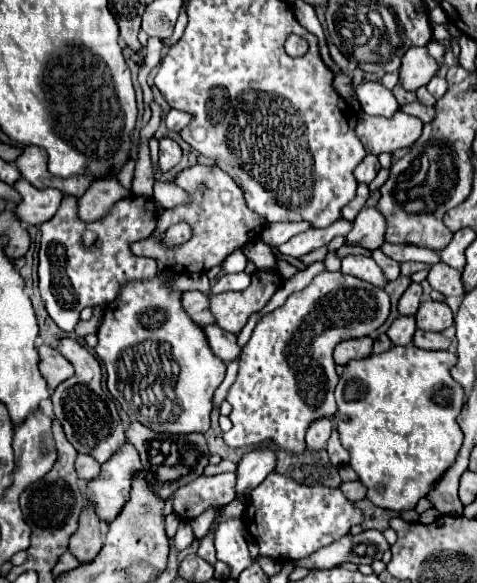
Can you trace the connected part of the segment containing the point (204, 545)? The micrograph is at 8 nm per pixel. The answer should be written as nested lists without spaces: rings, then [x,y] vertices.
[[[211,526],[211,530],[209,530],[209,534],[201,540],[201,546],[199,546],[199,556],[205,560],[205,562],[209,562],[211,566],[215,566],[215,562],[217,562],[217,558],[215,558],[215,548],[213,548],[213,532],[215,532],[215,528],[217,526]]]

